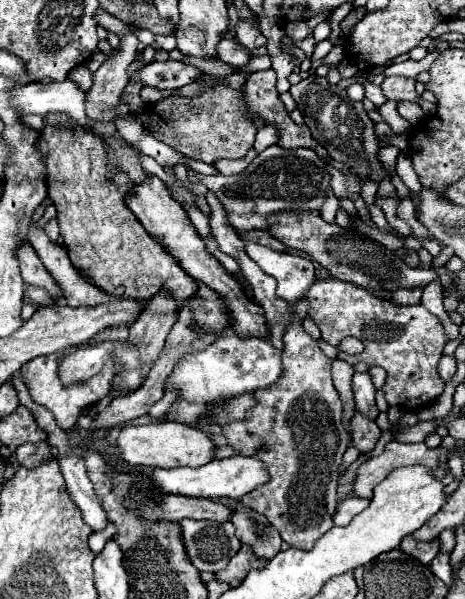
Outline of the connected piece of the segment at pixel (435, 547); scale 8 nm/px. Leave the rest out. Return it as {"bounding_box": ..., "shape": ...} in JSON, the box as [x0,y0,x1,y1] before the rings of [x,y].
{"bounding_box":[399,536,439,564],"shape":[[[407,536],[405,540],[401,540],[401,546],[399,548],[405,554],[421,560],[421,564],[429,564],[439,554],[439,540],[433,540],[433,542],[417,542],[411,536]]]}

